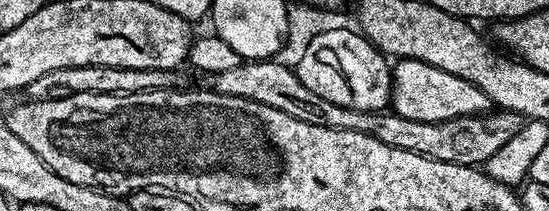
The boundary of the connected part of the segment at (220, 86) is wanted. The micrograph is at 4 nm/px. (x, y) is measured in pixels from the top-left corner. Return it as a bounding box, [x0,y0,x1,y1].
[208,58,523,165]

